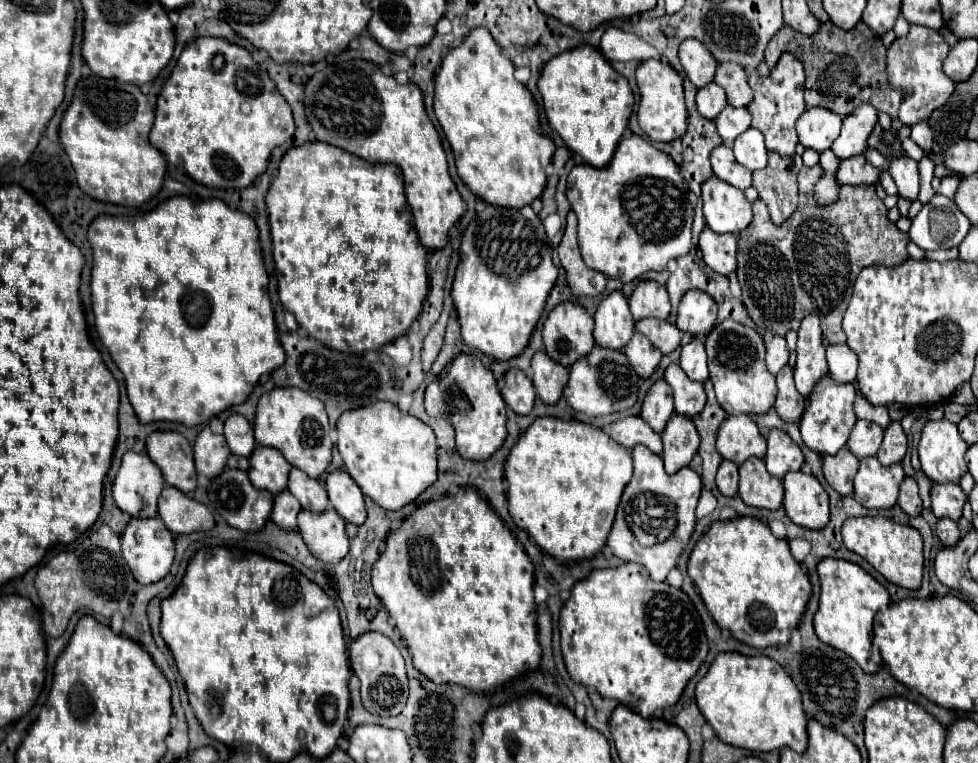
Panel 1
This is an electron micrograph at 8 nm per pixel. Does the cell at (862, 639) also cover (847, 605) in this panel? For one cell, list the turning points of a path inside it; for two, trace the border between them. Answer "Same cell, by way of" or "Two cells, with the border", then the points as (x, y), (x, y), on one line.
Same cell, by way of (861, 638)

